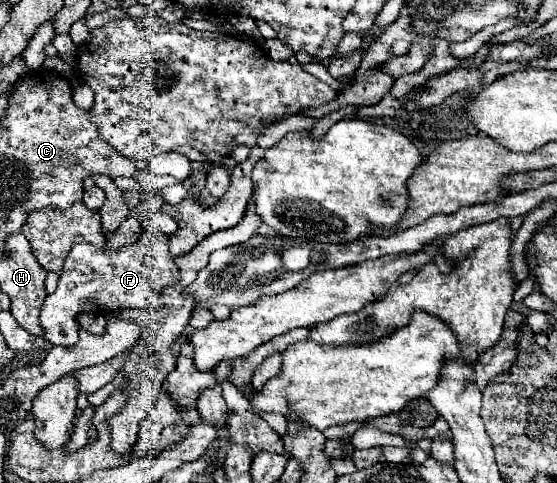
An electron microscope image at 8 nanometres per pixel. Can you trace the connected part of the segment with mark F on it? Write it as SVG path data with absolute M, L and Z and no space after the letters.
M140 230L136 236L134 244L122 246L116 252L108 252L108 248L96 248L92 244L76 244L72 246L70 254L64 260L64 268L60 274L58 290L54 294L48 294L42 312L40 312L40 324L44 328L44 338L50 344L60 344L60 346L70 346L78 341L79 326L76 316L80 312L92 312L92 314L110 314L114 310L124 310L124 308L152 308L158 310L162 308L162 290L168 286L178 284L178 266L174 262L176 258L170 254L170 234L164 232L150 232L150 230Z

